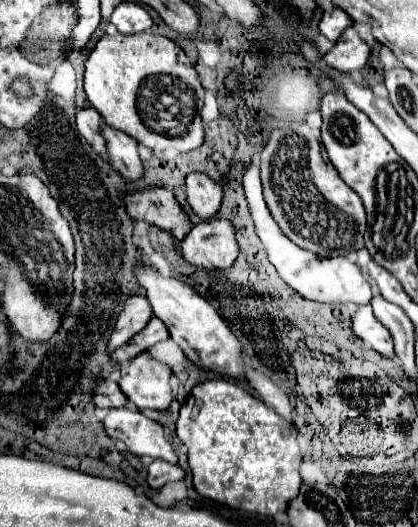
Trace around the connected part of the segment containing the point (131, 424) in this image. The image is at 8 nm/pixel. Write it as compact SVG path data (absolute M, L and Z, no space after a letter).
M112 408L102 422L106 434L124 442L132 454L178 464L178 456L174 454L172 444L164 438L164 428L158 422L146 418L142 412Z

